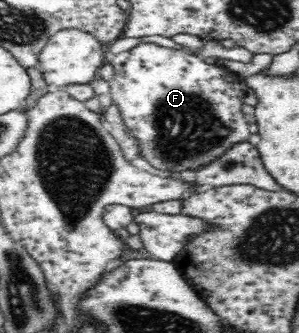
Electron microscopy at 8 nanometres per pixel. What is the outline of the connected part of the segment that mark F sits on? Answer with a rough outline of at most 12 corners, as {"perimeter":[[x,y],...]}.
{"perimeter":[[191,52],[115,55],[112,101],[153,167],[249,139],[246,80]]}

